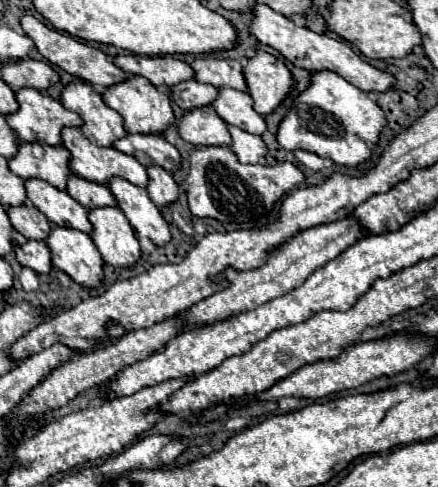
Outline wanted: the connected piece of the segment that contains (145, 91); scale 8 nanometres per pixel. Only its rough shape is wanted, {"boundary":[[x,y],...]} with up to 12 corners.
{"boundary":[[147,78],[109,86],[103,100],[129,134],[163,134],[175,114]]}

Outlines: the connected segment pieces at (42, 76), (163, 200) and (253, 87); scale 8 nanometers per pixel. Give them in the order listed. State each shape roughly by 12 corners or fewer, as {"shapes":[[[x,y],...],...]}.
{"shapes":[[[37,60],[1,66],[1,78],[17,92],[47,90],[59,74]],[[159,166],[147,168],[147,192],[157,206],[179,198],[173,176]],[[261,50],[243,74],[255,110],[269,116],[295,86],[289,68]]]}

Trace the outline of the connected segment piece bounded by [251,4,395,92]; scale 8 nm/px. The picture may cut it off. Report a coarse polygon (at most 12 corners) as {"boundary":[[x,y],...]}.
{"boundary":[[255,4],[251,34],[311,74],[335,72],[363,92],[391,74],[345,42]]}

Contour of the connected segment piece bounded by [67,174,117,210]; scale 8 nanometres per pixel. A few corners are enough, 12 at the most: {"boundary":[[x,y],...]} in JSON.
{"boundary":[[71,176],[67,194],[87,210],[117,206],[107,186]]}

